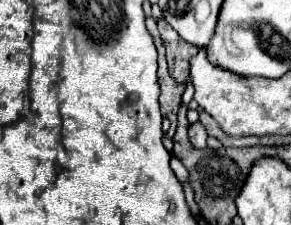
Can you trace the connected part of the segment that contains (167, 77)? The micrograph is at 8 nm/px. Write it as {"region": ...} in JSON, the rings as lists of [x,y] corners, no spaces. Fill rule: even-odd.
{"region":[[[152,16],[146,18],[146,28],[152,34],[154,44],[158,48],[158,66],[160,66],[158,68],[158,82],[160,82],[160,88],[162,88],[160,110],[162,110],[162,116],[172,122],[168,134],[164,136],[164,146],[168,150],[172,150],[172,146],[174,146],[174,132],[176,132],[176,126],[178,126],[178,110],[180,110],[180,102],[182,102],[182,94],[184,94],[186,82],[176,82],[176,78],[172,78],[172,74],[168,72],[164,44],[162,44],[162,38],[160,38],[160,34],[156,30],[156,20]]]}

